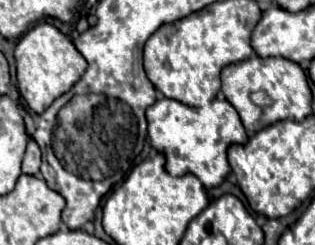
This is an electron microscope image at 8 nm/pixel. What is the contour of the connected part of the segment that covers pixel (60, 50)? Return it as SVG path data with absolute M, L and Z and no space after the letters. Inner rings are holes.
M38 23L16 45L16 83L28 109L36 115L44 113L54 99L64 95L86 71L84 57L72 41L50 23Z

